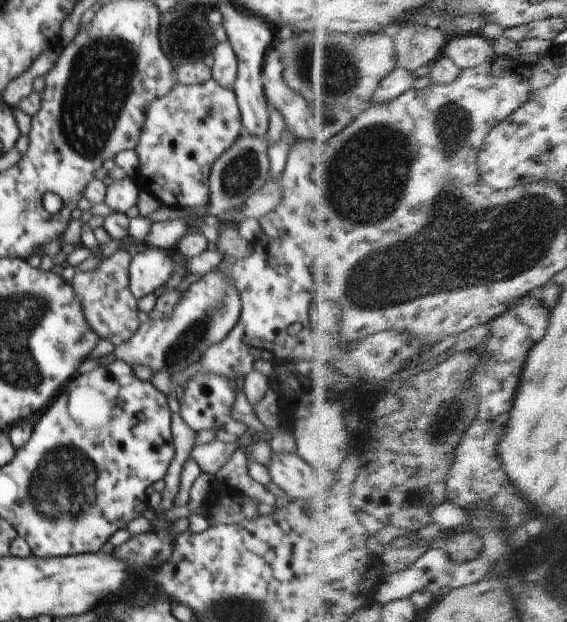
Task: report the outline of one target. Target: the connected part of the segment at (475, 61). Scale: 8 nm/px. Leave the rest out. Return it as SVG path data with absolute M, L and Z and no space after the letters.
M481 33L452 38L444 54L463 70L483 66L487 61L498 58L494 44Z

